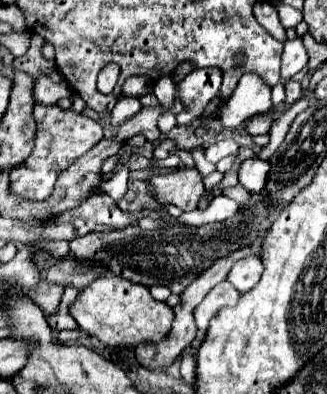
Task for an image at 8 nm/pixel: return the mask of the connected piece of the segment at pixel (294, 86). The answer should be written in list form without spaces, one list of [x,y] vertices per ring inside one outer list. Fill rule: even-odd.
[[[289,81],[287,83],[287,99],[285,99],[285,105],[287,103],[297,103],[301,97],[303,97],[302,84],[297,81]]]

